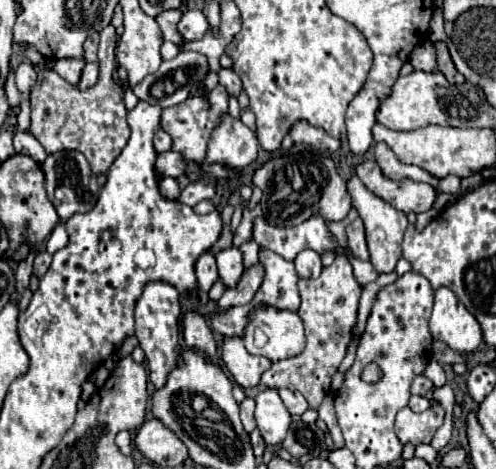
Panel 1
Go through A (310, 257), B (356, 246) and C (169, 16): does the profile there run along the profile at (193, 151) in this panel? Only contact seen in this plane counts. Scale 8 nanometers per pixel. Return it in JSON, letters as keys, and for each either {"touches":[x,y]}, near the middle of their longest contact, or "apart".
{"A":"apart","B":"apart","C":"apart"}

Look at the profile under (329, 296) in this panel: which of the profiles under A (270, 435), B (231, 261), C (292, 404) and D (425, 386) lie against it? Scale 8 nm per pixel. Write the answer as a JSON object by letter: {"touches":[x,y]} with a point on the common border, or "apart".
{"A":{"touches":[269,387]},"B":"apart","C":{"touches":[297,391]},"D":"apart"}

